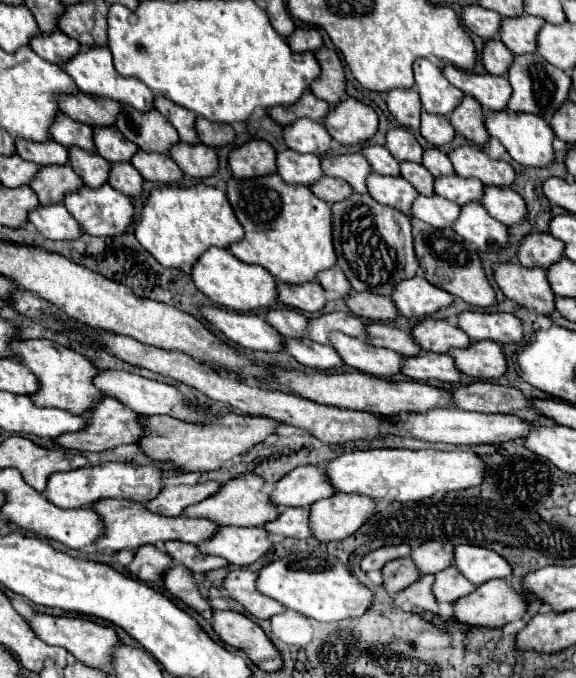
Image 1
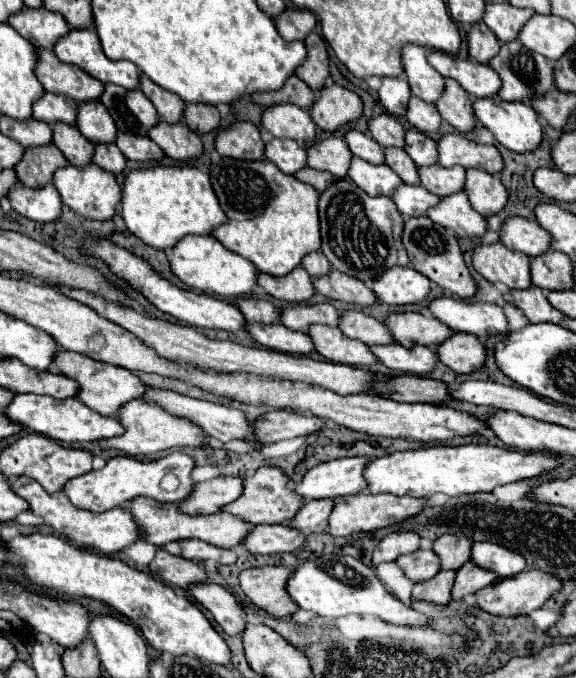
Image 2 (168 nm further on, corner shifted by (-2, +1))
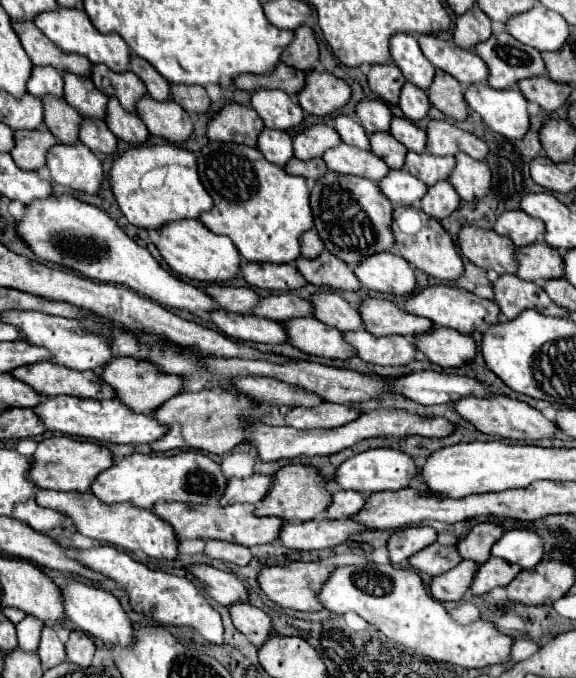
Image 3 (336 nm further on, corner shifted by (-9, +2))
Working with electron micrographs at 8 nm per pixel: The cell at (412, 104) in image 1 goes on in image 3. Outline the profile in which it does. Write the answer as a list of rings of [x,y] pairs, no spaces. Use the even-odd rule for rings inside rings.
[[[394,63],[390,65],[374,65],[370,69],[368,75],[368,85],[370,89],[386,103],[398,105],[398,95],[402,91],[402,83],[404,83],[404,75],[402,71],[398,71],[398,67]]]

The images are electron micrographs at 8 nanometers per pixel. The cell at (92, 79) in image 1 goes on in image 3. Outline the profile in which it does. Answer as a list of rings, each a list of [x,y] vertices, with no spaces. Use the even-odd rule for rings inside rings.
[[[58,9],[58,11],[50,11],[50,13],[40,13],[34,19],[36,27],[64,53],[76,53],[76,55],[84,55],[86,59],[90,59],[94,65],[102,63],[106,67],[110,67],[116,73],[124,73],[128,71],[130,65],[130,51],[126,47],[126,43],[122,43],[122,39],[118,35],[102,35],[94,29],[94,25],[90,23],[88,15],[82,9]]]

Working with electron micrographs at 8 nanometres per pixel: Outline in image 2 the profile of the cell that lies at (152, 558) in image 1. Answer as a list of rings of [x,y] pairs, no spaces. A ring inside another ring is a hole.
[[[159,550],[155,554],[149,568],[151,568],[153,574],[161,576],[163,582],[167,582],[169,586],[179,586],[179,588],[185,588],[185,590],[191,584],[209,582],[207,572],[195,560],[187,560],[187,558],[181,558],[181,556],[171,556],[163,550]]]

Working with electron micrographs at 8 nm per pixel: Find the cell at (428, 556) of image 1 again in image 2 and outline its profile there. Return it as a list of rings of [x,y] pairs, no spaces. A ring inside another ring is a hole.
[[[445,534],[435,540],[433,550],[439,554],[443,570],[459,570],[465,562],[471,560],[471,546],[473,540],[467,536]]]

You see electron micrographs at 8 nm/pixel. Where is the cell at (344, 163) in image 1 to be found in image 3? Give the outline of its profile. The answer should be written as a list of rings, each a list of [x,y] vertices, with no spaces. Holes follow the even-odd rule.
[[[316,125],[310,127],[298,135],[294,135],[294,153],[298,159],[308,161],[322,157],[328,149],[338,147],[342,143],[338,131],[328,125]]]

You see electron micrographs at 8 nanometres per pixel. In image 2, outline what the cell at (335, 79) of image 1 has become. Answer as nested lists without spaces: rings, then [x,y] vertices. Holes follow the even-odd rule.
[[[311,32],[311,36],[305,38],[305,46],[307,58],[303,60],[303,64],[295,68],[295,76],[299,76],[305,84],[309,84],[311,90],[319,90],[329,78],[329,56],[325,50],[325,42],[319,34]]]

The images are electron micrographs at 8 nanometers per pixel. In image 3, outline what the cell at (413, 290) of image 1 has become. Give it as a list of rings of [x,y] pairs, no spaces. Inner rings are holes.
[[[374,253],[354,267],[366,289],[390,295],[412,295],[416,289],[416,273],[398,253]]]

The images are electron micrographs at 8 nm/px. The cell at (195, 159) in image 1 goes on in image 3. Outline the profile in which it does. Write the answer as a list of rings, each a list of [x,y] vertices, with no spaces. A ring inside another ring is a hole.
[[[150,97],[138,103],[138,117],[146,123],[148,131],[168,143],[180,145],[194,133],[192,117],[174,101],[154,101]]]

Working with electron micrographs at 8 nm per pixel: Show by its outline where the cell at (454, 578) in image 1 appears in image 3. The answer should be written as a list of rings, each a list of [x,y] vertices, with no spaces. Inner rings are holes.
[[[490,557],[486,563],[482,563],[474,575],[474,581],[470,585],[470,591],[474,595],[484,595],[494,587],[506,587],[522,569],[518,565],[506,563],[502,559]]]

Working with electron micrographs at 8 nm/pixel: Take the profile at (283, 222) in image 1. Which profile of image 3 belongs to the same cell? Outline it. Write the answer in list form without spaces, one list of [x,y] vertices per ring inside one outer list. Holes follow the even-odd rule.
[[[210,141],[198,157],[198,173],[214,199],[212,211],[200,221],[216,235],[232,239],[244,261],[294,263],[300,257],[300,237],[314,227],[310,189],[304,177],[292,177],[282,167],[262,159],[258,149]]]

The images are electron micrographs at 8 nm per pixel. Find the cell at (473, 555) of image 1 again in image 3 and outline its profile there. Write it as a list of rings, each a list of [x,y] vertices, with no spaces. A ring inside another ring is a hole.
[[[512,529],[494,543],[490,555],[522,569],[532,569],[542,559],[542,539],[532,531]]]

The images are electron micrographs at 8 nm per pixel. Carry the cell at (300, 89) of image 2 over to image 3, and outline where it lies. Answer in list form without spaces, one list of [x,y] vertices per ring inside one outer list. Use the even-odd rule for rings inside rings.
[[[278,63],[280,67],[276,67],[274,73],[270,75],[242,75],[238,77],[234,83],[238,89],[244,91],[258,91],[258,89],[280,89],[290,97],[296,97],[306,81],[306,73],[288,67],[284,63]]]

